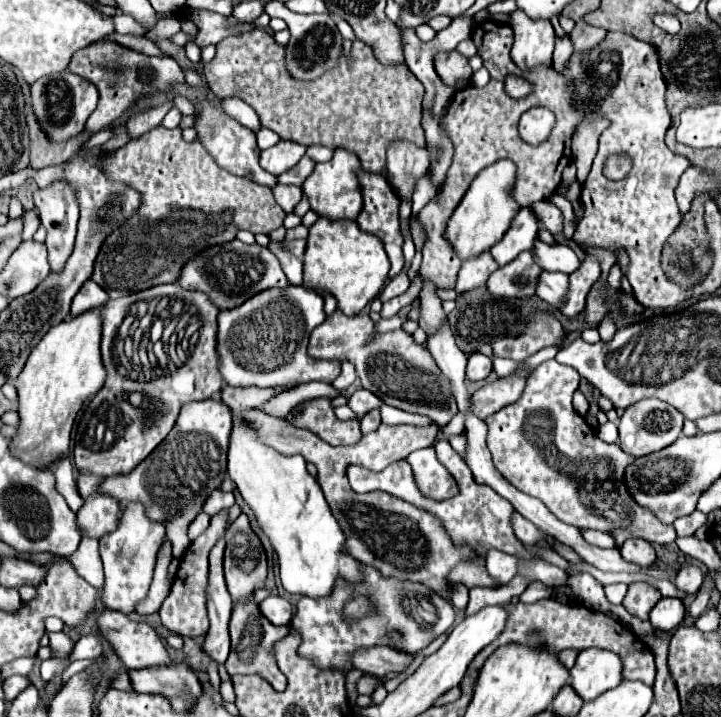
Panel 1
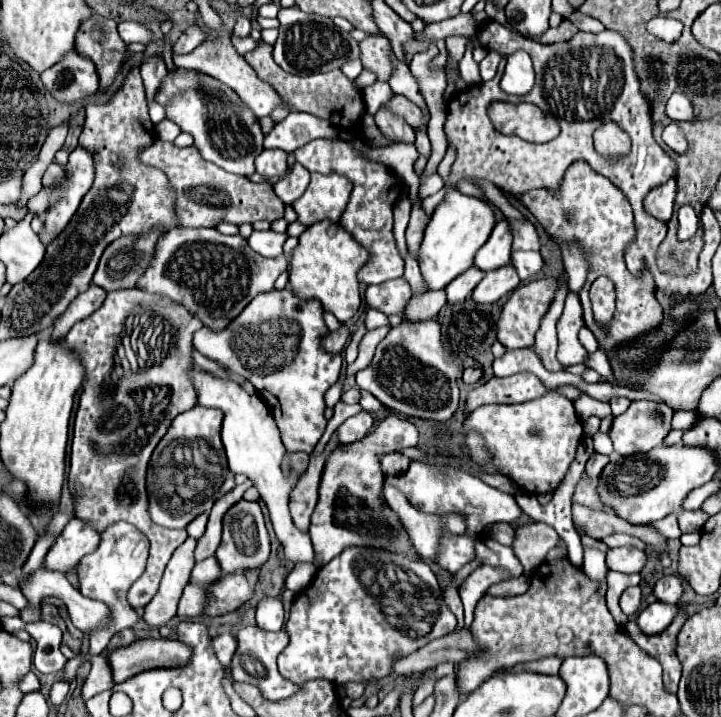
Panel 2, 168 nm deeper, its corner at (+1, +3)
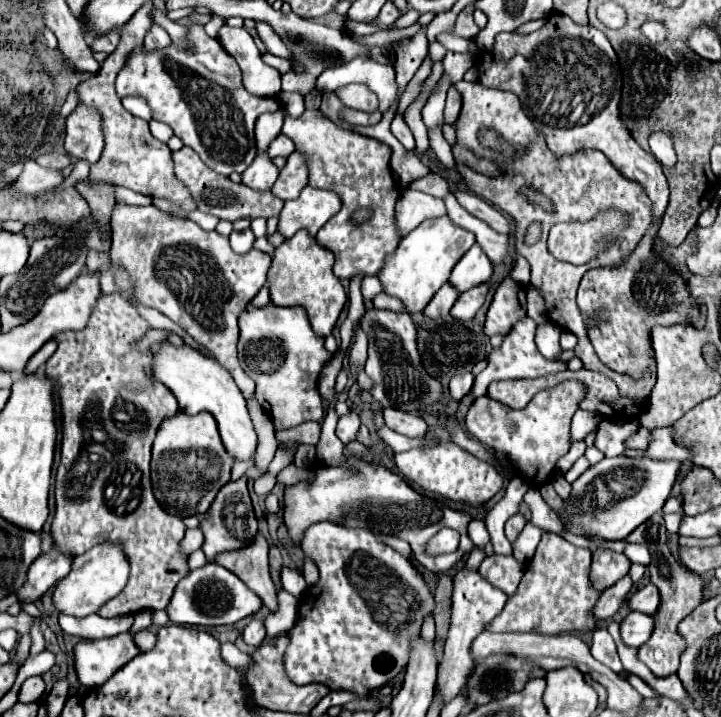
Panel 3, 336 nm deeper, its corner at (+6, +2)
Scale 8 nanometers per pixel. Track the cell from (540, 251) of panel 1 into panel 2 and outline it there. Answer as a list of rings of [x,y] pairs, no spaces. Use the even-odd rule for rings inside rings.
[[[509,220],[509,222],[513,222],[513,236],[515,236],[513,248],[515,250],[535,250],[535,252],[541,250],[541,238],[531,222],[525,222],[525,220]]]

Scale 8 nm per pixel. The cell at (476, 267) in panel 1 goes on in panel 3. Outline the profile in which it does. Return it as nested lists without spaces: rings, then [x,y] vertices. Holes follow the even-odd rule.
[[[444,285],[444,289],[440,289],[440,293],[436,293],[436,297],[428,303],[428,307],[424,307],[422,315],[428,319],[438,319],[438,317],[446,317],[448,311],[452,309],[454,301],[458,299],[456,289],[452,289],[452,285]]]

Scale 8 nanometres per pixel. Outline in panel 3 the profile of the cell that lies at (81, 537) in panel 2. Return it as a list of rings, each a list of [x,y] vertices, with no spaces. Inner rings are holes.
[[[50,549],[48,553],[40,555],[28,571],[28,579],[22,585],[22,589],[16,593],[20,603],[36,603],[50,587],[54,587],[60,579],[66,577],[70,569],[72,557],[66,557],[64,553]]]

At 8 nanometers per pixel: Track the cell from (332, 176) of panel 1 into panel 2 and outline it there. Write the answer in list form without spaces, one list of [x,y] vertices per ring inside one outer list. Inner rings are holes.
[[[311,174],[311,184],[305,194],[293,204],[299,222],[311,226],[321,220],[339,220],[351,198],[353,184],[337,174]]]

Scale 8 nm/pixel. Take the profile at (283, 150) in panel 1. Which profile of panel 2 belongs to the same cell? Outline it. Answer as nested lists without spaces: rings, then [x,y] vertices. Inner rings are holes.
[[[263,150],[255,158],[255,168],[261,176],[281,176],[287,170],[287,152],[281,150]]]

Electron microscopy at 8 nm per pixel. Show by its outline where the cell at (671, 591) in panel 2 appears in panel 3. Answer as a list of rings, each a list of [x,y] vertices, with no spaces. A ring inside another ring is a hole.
[[[646,585],[644,589],[636,591],[630,599],[628,599],[628,607],[630,611],[638,611],[638,613],[646,613],[652,615],[660,605],[660,595],[656,593],[654,585]]]

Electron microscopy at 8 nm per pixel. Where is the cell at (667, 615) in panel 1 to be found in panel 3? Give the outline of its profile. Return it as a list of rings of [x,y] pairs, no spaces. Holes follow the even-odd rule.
[[[628,613],[628,617],[620,623],[620,637],[624,645],[642,647],[652,635],[652,617],[644,613]]]

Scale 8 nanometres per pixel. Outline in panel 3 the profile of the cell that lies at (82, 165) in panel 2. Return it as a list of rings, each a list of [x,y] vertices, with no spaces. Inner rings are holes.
[[[78,103],[78,107],[66,117],[66,139],[64,149],[74,159],[86,159],[96,163],[102,147],[102,117],[94,107]]]

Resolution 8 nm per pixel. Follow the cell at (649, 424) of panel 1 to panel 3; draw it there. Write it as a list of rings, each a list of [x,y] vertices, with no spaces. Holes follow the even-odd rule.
[[[604,419],[598,427],[598,433],[596,433],[596,441],[594,441],[594,447],[600,449],[606,457],[616,457],[616,455],[622,455],[624,451],[624,441],[636,433],[638,429],[638,421],[636,419],[630,419],[626,423],[616,423],[616,421],[608,421]]]

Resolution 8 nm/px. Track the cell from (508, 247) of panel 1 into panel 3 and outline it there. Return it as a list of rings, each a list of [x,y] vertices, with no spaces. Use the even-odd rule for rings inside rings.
[[[474,245],[454,265],[448,283],[456,287],[458,293],[464,293],[480,283],[486,283],[490,277],[492,277],[492,263],[488,261],[488,257],[484,257],[482,249]]]

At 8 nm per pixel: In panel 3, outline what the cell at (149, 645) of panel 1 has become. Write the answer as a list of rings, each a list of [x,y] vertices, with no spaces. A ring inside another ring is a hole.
[[[40,619],[34,621],[34,627],[32,627],[32,647],[30,647],[30,655],[38,655],[40,651],[44,651],[44,637],[42,637],[42,631],[40,631]]]

